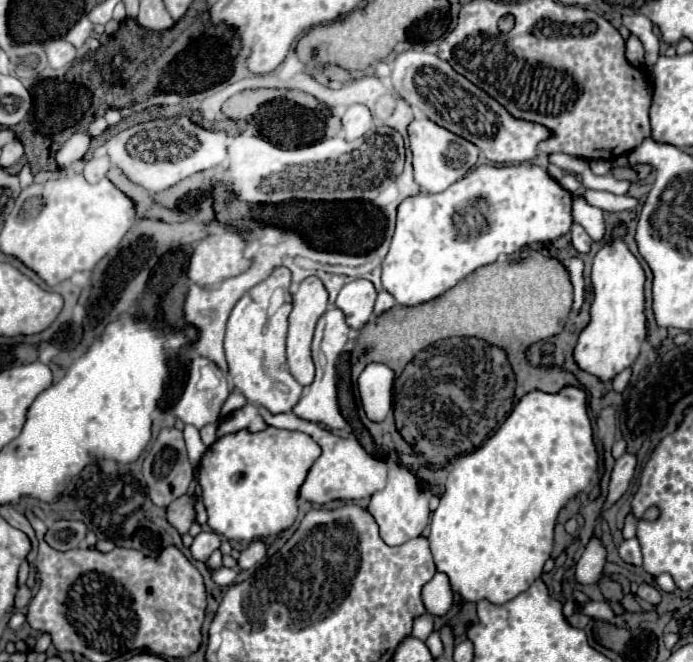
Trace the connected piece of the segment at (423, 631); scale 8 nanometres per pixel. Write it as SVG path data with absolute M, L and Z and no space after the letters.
M421 615L421 617L415 619L411 635L417 637L417 639L421 639L421 641L425 641L431 631L433 631L433 619L431 619L431 615Z

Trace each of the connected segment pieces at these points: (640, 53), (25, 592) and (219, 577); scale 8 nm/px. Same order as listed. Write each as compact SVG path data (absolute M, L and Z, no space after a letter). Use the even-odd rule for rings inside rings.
M631 35L629 37L629 41L627 41L627 61L631 63L631 65L643 65L645 63L645 51L643 51L643 45L641 45L641 41L635 37L635 35Z
M23 585L23 587L19 587L19 591L17 591L17 597L15 597L15 609L19 611L19 609L23 609L23 607L27 607L29 605L29 601L31 601L31 591L29 591L29 587L27 585Z
M221 567L221 569L217 569L213 575L213 581L217 583L217 585L231 585L233 581L235 581L235 577L237 577L237 573L233 571L233 569L227 569L227 567Z

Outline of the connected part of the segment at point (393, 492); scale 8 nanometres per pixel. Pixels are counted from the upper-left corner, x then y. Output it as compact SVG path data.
M393 463L389 467L389 479L387 479L387 485L383 491L377 491L371 501L369 501L369 507L367 511L371 513L371 517L375 519L375 523L379 525L379 535L381 539L389 545L389 547L397 547L397 545L403 545L407 543L409 539L415 539L423 533L423 529L427 527L429 523L429 493L425 491L419 491L419 485L417 485L417 479L415 475L405 469L405 467L399 467L397 463Z

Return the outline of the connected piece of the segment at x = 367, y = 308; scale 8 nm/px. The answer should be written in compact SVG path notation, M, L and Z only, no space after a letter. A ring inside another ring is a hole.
M353 279L341 289L337 297L337 307L345 313L349 327L361 329L373 315L375 299L377 289L369 279Z

